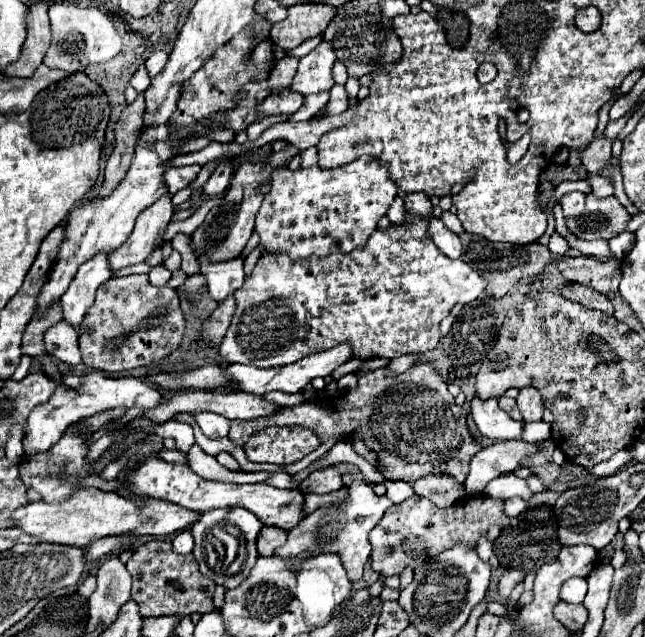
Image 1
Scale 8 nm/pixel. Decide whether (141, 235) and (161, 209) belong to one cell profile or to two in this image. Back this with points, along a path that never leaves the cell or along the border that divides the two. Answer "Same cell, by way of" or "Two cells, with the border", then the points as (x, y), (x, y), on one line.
Same cell, by way of (145, 236)

